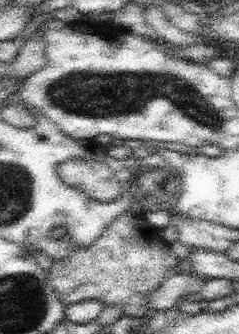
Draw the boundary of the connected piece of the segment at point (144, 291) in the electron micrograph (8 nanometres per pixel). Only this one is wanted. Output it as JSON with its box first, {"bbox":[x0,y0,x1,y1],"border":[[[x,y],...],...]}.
{"bbox":[48,211,179,318],"border":[[[129,211],[117,217],[115,222],[109,225],[101,237],[97,238],[97,241],[89,247],[73,245],[69,257],[65,257],[65,260],[53,261],[53,265],[48,270],[48,279],[65,306],[98,299],[103,302],[105,307],[121,304],[125,315],[129,315],[131,318],[141,318],[146,312],[149,312],[148,297],[155,292],[157,286],[161,286],[161,282],[165,282],[165,279],[171,278],[177,273],[179,260],[177,254],[171,250],[171,245],[163,239],[162,229],[152,226],[147,221],[145,212],[135,214],[133,211]]]}

